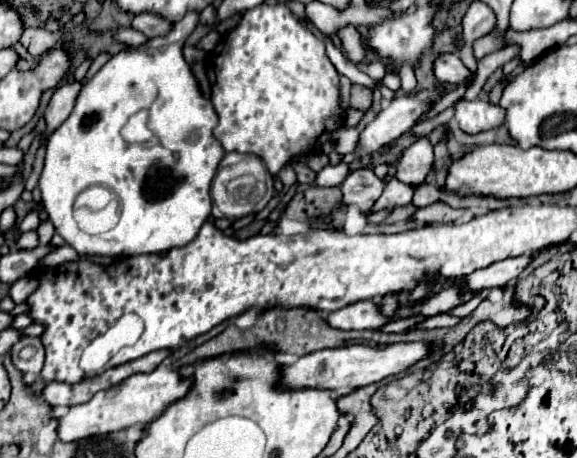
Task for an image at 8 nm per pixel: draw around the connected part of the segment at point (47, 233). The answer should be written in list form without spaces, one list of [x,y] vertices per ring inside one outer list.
[[[44,220],[40,226],[38,226],[38,236],[40,236],[40,244],[48,244],[50,240],[52,240],[52,236],[54,236],[54,226],[52,226],[52,222],[50,220]]]

